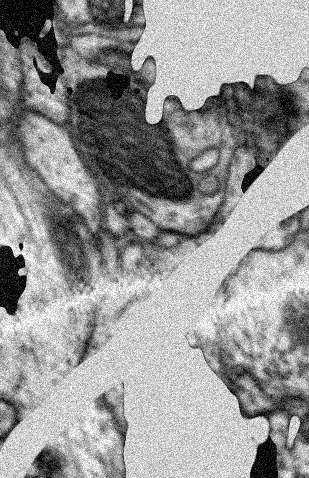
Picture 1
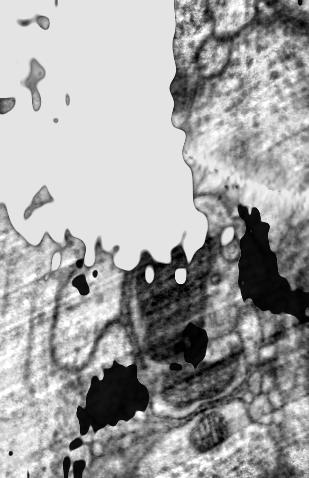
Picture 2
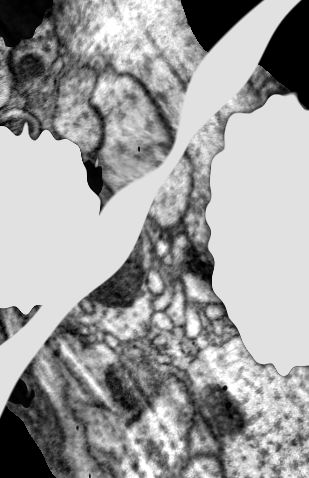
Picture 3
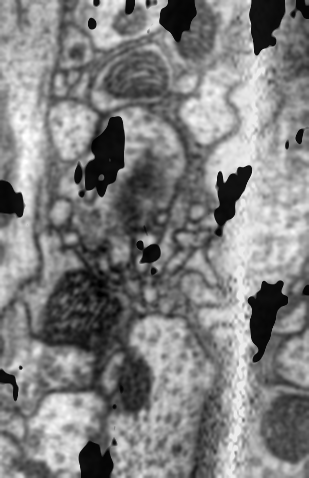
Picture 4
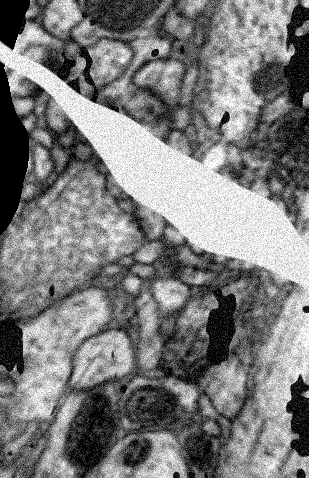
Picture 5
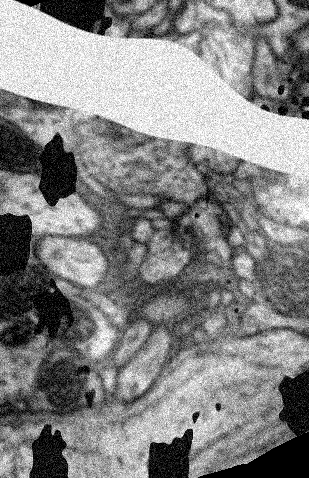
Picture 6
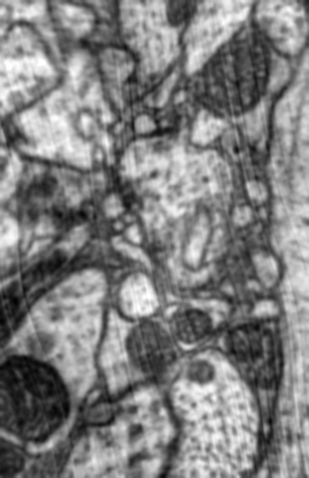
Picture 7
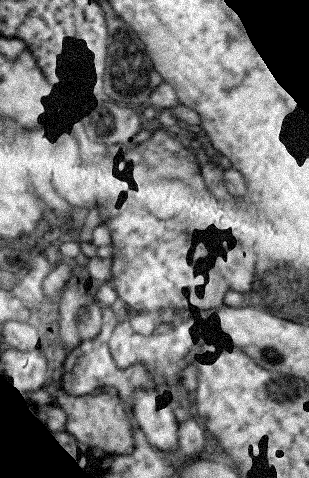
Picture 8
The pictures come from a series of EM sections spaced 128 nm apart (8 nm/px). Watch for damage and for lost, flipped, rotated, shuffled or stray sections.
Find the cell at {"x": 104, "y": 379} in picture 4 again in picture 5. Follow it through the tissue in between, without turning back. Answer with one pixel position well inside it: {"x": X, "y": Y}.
{"x": 279, "y": 108}

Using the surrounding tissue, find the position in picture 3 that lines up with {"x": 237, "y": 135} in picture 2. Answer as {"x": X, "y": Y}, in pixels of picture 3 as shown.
{"x": 135, "y": 397}

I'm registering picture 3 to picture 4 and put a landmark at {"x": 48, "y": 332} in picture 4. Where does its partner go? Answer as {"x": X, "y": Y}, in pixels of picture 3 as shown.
{"x": 136, "y": 423}

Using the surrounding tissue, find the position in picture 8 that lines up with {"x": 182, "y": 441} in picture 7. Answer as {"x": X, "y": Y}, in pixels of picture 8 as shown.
{"x": 16, "y": 27}

